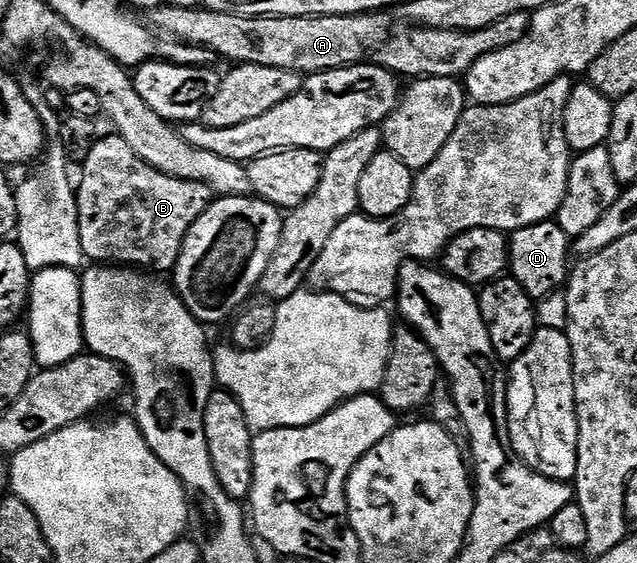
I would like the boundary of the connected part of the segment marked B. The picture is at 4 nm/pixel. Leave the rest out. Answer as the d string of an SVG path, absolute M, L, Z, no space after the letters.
M102 134L91 153L87 153L81 184L78 182L75 187L84 258L97 265L124 265L149 273L172 272L191 225L210 205L209 187L205 183L172 179L147 165L122 135L108 134Z

